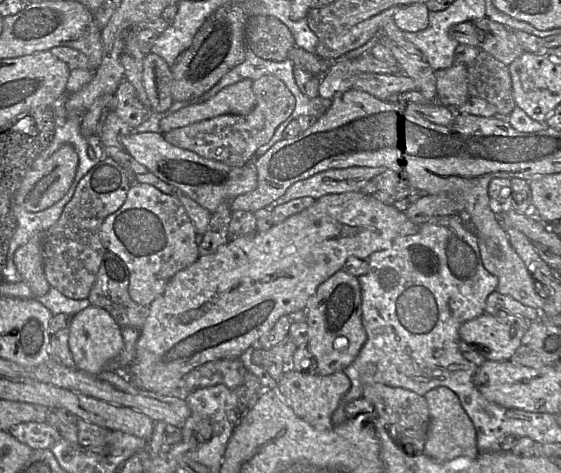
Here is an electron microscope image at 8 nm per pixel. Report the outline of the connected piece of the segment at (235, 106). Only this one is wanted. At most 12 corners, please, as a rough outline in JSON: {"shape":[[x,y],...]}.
{"shape":[[252,80],[160,120],[162,133],[219,115],[246,115],[256,105]]}

